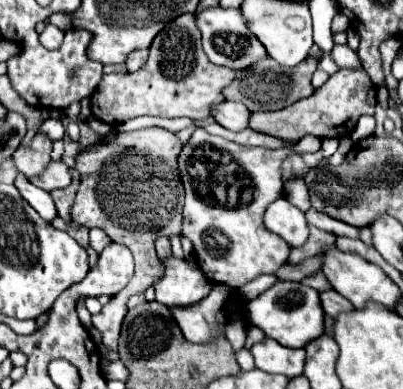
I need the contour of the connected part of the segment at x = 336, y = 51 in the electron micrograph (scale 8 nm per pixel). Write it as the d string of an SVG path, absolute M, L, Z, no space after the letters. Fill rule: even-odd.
M333 46L331 58L339 68L359 68L361 66L357 52L353 52L349 46Z

